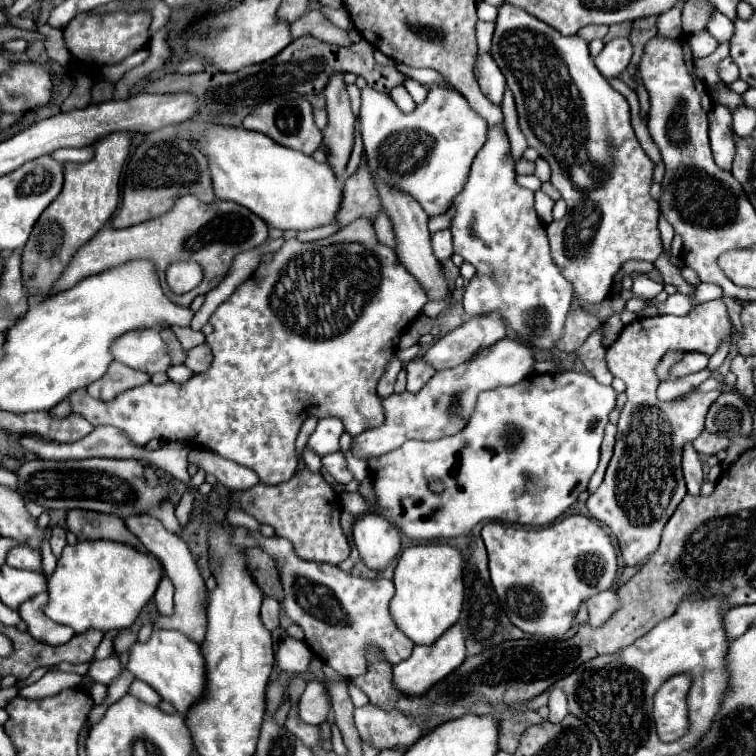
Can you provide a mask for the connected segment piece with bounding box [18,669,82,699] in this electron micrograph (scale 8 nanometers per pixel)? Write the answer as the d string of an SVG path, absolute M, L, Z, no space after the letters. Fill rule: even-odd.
M50 669L36 683L20 687L18 695L26 697L26 699L42 699L42 697L56 695L58 691L62 691L66 687L78 687L80 681L82 681L82 675L78 675L78 673L66 673L60 669Z

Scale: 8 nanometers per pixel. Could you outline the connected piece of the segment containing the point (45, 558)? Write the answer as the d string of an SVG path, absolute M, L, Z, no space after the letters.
M49 525L46 528L46 539L44 539L44 543L42 544L42 549L41 549L42 566L46 577L50 576L53 573L58 561L58 559L54 555L52 555L53 553L51 551L51 548L49 548L50 547L49 540L51 537L52 529L53 526L51 525Z

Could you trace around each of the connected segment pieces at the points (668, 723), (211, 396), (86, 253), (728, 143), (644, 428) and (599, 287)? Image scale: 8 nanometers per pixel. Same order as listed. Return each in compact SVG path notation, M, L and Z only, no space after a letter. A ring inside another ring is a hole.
M688 675L668 679L654 695L654 723L662 741L676 741L688 729L686 691L690 687Z
M356 219L348 227L336 231L334 235L330 235L326 239L314 241L314 243L300 243L296 239L288 239L282 245L282 249L276 251L272 263L258 265L258 269L252 273L252 277L246 279L240 287L236 287L236 291L228 297L228 301L218 305L218 309L210 315L210 323L214 325L214 331L206 337L206 343L212 347L212 353L214 353L214 361L208 367L208 371L192 373L192 377L186 383L174 383L170 379L166 383L162 383L162 385L146 383L146 385L128 389L128 391L116 395L110 401L94 399L94 397L88 395L86 389L78 389L72 395L68 395L68 403L72 407L72 413L82 415L94 427L98 427L98 425L112 425L116 429L122 429L128 435L128 439L134 445L138 445L138 447L144 447L152 439L184 441L184 443L190 443L192 447L194 447L194 443L198 447L206 445L210 451L218 453L220 457L236 461L236 463L252 469L260 477L260 483L264 483L264 485L278 485L278 483L288 481L296 473L298 459L296 459L294 441L296 441L296 435L298 435L298 431L300 431L300 427L302 427L302 423L304 423L304 419L308 415L316 415L318 419L324 417L324 415L336 415L336 417L340 417L344 421L344 427L346 427L346 431L352 437L364 433L366 429L380 427L384 423L384 409L382 409L380 397L376 395L376 383L380 381L380 377L384 375L392 355L396 353L396 345L392 345L392 339L406 331L406 325L420 315L420 309L424 307L426 301L428 301L428 297L426 297L424 289L406 271L406 267L398 261L396 253L390 247L378 243L376 233L372 229L372 223L368 219Z
M184 195L184 197L176 199L174 207L168 213L164 213L156 219L144 221L136 227L126 227L126 229L104 227L102 231L98 231L88 243L84 243L84 247L80 247L76 251L76 255L64 269L62 277L56 281L56 285L52 285L52 293L70 289L80 279L90 277L94 273L102 273L110 267L124 265L126 261L148 259L154 263L162 291L170 297L170 301L174 301L180 307L190 307L190 303L196 295L208 293L224 279L224 275L232 267L232 261L238 253L260 247L268 239L268 227L266 227L266 223L262 227L262 223L264 221L256 213L248 211L246 207L242 207L238 203L220 201L220 199L214 199L212 203L200 203L194 195ZM192 209L200 209L200 211L192 211ZM176 261L194 261L194 263L200 263L200 267L204 267L202 283L184 295L172 293L164 281L166 267Z
M716 105L708 113L708 137L716 165L730 169L736 155L736 135L732 131L732 113L726 107Z
M712 299L706 303L696 305L688 315L676 317L676 315L658 315L658 317L638 317L630 325L622 329L618 339L606 349L606 363L608 371L614 377L620 377L626 383L626 405L620 413L618 421L618 435L616 435L616 447L612 461L606 469L606 477L596 493L592 493L586 501L586 507L590 515L600 521L604 527L610 529L610 533L618 539L622 559L628 567L638 565L648 555L652 555L660 545L660 535L668 519L672 517L674 509L680 505L680 501L686 495L686 483L684 475L680 473L680 455L684 449L684 443L694 441L702 429L704 429L704 417L708 413L708 407L718 399L718 391L696 391L692 389L682 399L660 403L656 397L658 389L658 377L656 377L656 365L668 351L701 351L712 356L718 349L718 343L724 335L730 333L730 317L728 309L722 299Z
M508 3L498 9L490 55L496 59L510 91L514 93L518 125L528 147L534 147L540 157L548 161L552 167L550 183L560 191L568 205L566 215L546 227L552 257L564 277L572 281L580 301L598 303L610 293L614 275L622 263L632 259L654 263L664 253L658 229L658 203L650 195L654 163L644 153L632 131L628 101L600 75L584 39L578 35L564 37L550 25L528 15L524 9ZM586 169L594 169L594 185L590 189L576 189L576 175L586 175Z

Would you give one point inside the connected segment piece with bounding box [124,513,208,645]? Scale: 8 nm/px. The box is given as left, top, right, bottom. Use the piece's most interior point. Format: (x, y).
(189, 616)

